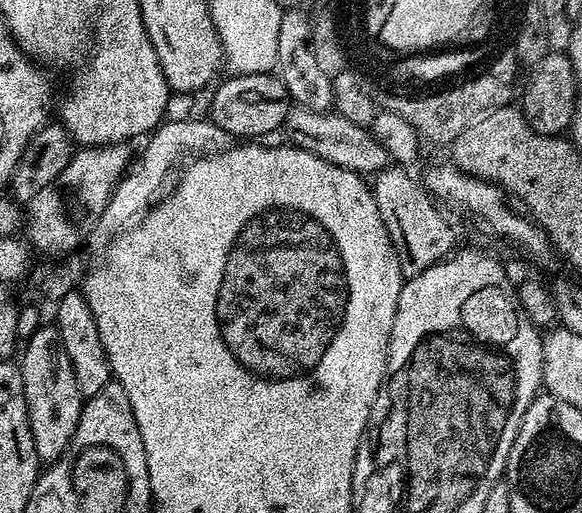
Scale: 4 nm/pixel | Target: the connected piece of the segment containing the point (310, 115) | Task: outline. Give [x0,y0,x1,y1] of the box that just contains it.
[283,108,391,176]

